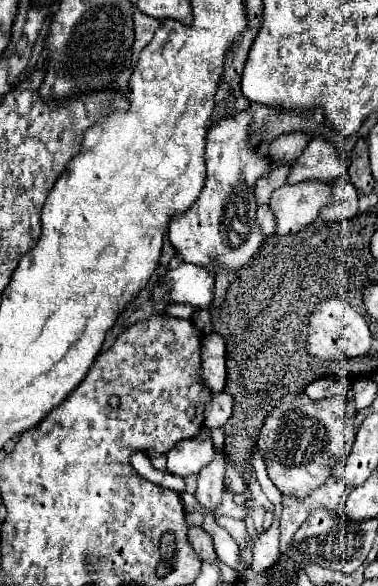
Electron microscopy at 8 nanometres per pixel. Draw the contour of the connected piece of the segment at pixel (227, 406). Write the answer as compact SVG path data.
M224 391L212 393L212 401L204 413L204 417L206 417L204 425L206 427L224 427L226 421L232 417L232 407L234 407L232 395L228 395Z

